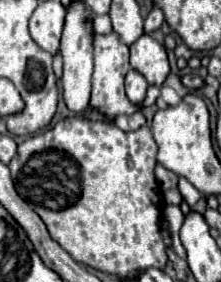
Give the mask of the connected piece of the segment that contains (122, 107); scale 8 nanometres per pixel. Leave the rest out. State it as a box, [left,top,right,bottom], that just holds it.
[91,34,139,116]

